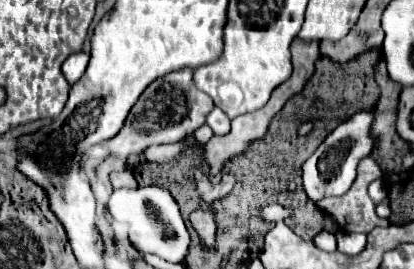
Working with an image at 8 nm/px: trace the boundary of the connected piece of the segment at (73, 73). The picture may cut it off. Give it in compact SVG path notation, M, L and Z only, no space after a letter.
M77 52L77 54L71 54L65 62L63 62L63 76L69 84L75 84L81 74L85 72L87 68L87 62L89 62L89 54L83 54L83 52Z

